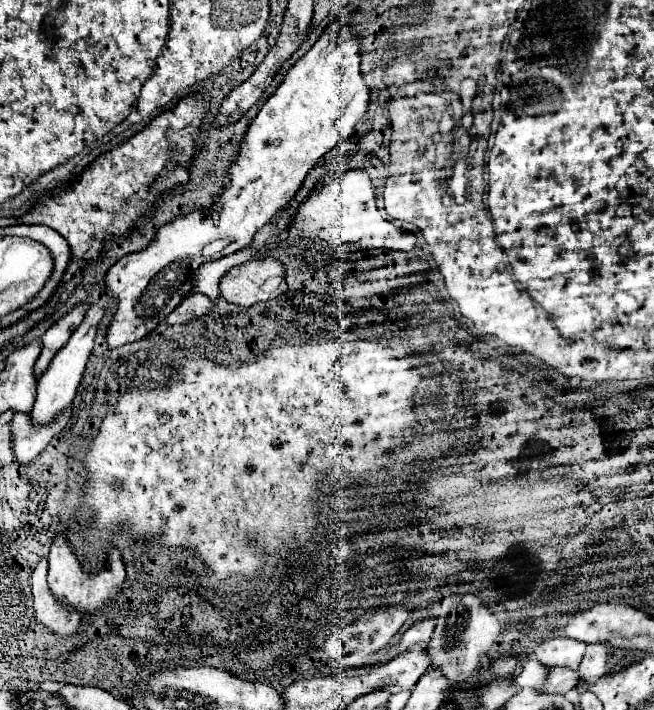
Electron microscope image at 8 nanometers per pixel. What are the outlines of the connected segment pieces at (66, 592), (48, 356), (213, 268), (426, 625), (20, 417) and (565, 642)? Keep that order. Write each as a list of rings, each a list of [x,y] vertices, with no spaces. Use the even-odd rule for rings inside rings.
[[[58,532],[54,542],[52,542],[50,554],[48,554],[48,562],[50,562],[48,584],[50,584],[52,594],[56,594],[58,600],[64,600],[66,604],[78,608],[82,614],[96,614],[100,608],[104,608],[106,600],[114,600],[118,596],[118,592],[122,590],[122,586],[124,586],[126,572],[124,572],[122,554],[120,554],[118,548],[114,548],[110,552],[110,558],[106,560],[104,568],[100,568],[98,572],[86,572],[80,566],[80,560],[76,558],[76,554],[72,550],[66,532]]]
[[[82,302],[82,304],[74,306],[66,316],[62,316],[56,324],[52,324],[46,330],[46,334],[42,336],[42,342],[44,342],[42,354],[40,354],[40,358],[38,358],[38,362],[34,366],[36,376],[42,376],[42,372],[48,368],[50,360],[54,358],[54,354],[68,342],[68,338],[72,336],[72,332],[82,324],[84,314],[86,314],[88,308],[90,308],[88,302]]]
[[[240,250],[232,256],[226,256],[224,260],[216,260],[212,264],[204,264],[204,268],[200,272],[196,272],[196,290],[202,294],[208,294],[210,300],[216,300],[220,296],[220,274],[224,274],[226,270],[232,270],[238,264],[250,262],[256,256],[254,250]]]
[[[426,618],[426,620],[420,620],[420,622],[416,622],[416,624],[412,624],[404,634],[402,634],[402,642],[398,644],[398,650],[402,652],[402,650],[406,650],[406,648],[410,648],[410,646],[414,646],[414,644],[426,644],[428,640],[430,640],[430,636],[432,636],[432,632],[434,632],[434,620],[432,618]]]
[[[68,408],[66,412],[60,412],[60,416],[56,416],[52,422],[36,426],[32,422],[30,412],[16,412],[10,428],[12,428],[12,438],[14,438],[14,454],[16,460],[22,464],[32,462],[42,450],[44,446],[68,424],[68,418],[72,414],[72,408]]]
[[[554,638],[554,640],[544,640],[542,644],[538,644],[532,654],[534,658],[538,658],[540,662],[544,662],[548,668],[572,668],[578,670],[580,660],[584,656],[584,642],[572,640],[572,638]]]

